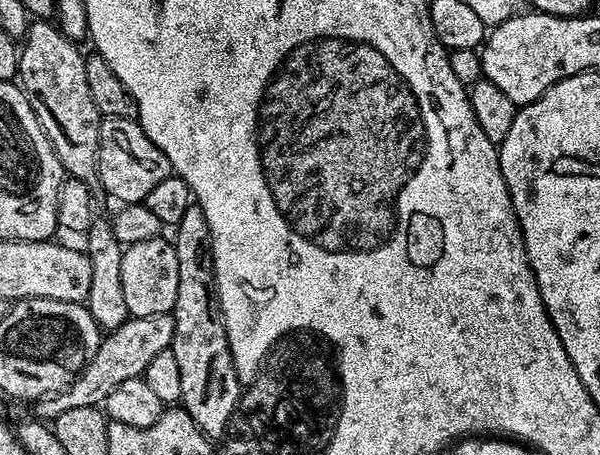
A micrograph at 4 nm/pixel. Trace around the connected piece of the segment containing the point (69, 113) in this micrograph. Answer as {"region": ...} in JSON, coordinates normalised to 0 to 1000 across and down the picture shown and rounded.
{"region":[[[52,48],[30,116],[27,174],[62,262],[68,266],[103,358],[105,378],[153,411],[162,404],[165,275],[170,255],[153,222],[153,204],[147,204],[147,169],[140,169],[143,121],[130,110],[132,97],[107,81],[107,73],[88,48]]]}

